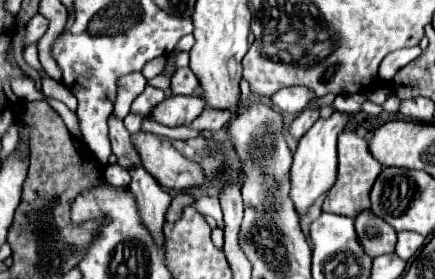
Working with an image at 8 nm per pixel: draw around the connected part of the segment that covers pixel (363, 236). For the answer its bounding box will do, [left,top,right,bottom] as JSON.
[356,210,396,258]

